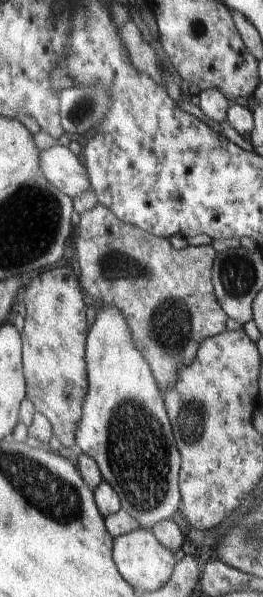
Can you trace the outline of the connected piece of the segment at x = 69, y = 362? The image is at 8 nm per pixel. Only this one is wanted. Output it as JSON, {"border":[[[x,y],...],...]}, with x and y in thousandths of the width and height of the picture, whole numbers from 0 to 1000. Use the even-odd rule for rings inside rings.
{"border":[[[213,447],[152,456],[152,461],[129,471],[114,471],[114,477],[99,477],[95,482],[99,528],[80,558],[80,596],[99,667],[133,678],[133,687],[160,692],[194,709],[198,722],[236,749],[285,749],[289,717],[297,705],[312,702],[312,675],[327,668],[338,647],[323,608],[323,571],[342,548],[327,531],[335,499],[274,447],[266,451]]]}

